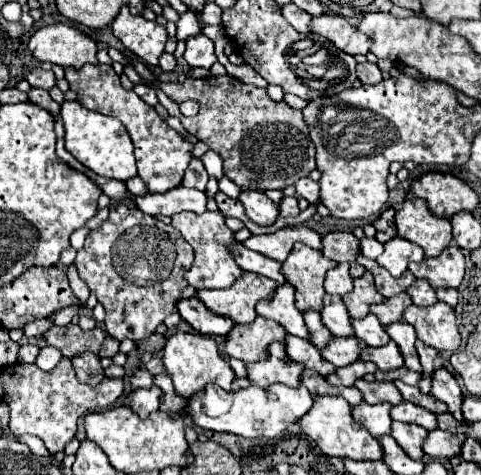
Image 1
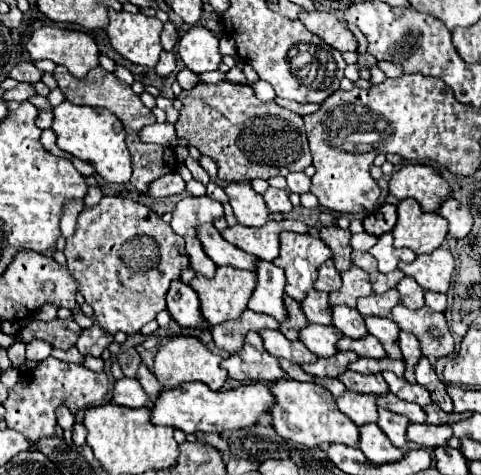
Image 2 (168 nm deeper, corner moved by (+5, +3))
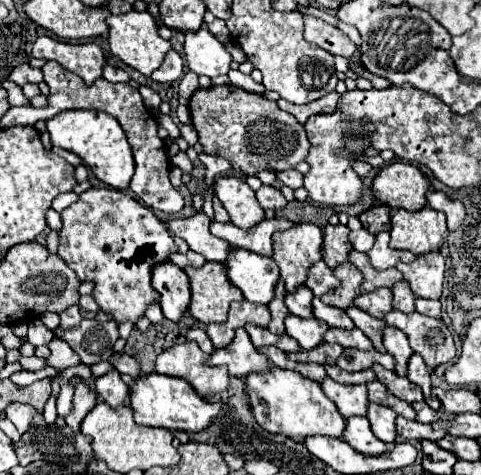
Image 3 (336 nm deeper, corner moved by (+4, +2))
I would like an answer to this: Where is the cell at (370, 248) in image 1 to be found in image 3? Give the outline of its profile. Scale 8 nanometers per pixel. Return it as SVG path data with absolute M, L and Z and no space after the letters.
M367 229L351 231L351 235L349 235L351 245L353 245L357 251L361 251L361 253L367 253L367 251L373 247L373 239L375 239L375 237L373 237Z

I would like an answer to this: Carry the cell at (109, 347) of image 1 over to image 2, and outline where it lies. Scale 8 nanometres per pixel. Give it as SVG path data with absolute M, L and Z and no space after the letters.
M90 326L88 330L82 330L82 336L76 342L76 348L84 356L100 356L110 344L112 344L112 334L102 330L100 326Z

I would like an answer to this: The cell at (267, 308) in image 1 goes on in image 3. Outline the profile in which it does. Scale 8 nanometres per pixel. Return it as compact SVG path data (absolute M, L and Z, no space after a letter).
M231 247L227 259L223 261L227 269L227 279L231 285L241 289L243 297L251 303L269 303L273 299L273 287L279 279L279 267L271 257L259 253Z

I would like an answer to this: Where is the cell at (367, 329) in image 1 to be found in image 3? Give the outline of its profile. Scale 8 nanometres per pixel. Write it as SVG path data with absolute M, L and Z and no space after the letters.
M313 297L313 315L319 321L325 321L329 327L339 327L339 329L353 329L353 321L343 309L325 305L319 297Z

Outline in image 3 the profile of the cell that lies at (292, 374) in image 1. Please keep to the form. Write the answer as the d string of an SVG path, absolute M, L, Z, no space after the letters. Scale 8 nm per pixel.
M237 329L235 339L223 347L223 349L215 349L209 355L209 365L225 365L229 369L229 375L235 377L245 377L247 373L253 371L267 371L271 367L269 359L265 359L265 355L261 355L245 329Z

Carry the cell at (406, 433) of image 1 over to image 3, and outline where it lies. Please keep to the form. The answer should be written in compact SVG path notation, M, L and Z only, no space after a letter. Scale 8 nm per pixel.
M369 403L367 409L367 419L371 423L371 431L377 439L381 439L383 443L395 443L395 419L397 413L393 413L393 409L385 407L385 405L377 405L377 403Z

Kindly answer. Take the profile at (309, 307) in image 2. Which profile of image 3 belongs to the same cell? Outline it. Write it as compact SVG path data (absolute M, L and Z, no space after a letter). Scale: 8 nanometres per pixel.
M297 287L295 293L287 293L285 295L285 305L289 307L289 311L293 315L301 315L301 317L313 317L313 311L311 311L311 299L313 299L313 293L309 291L309 287Z

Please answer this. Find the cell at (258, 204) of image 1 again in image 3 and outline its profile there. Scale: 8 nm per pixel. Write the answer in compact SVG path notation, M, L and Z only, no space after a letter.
M233 175L219 177L215 181L213 191L215 197L227 209L231 223L237 227L249 229L265 217L261 205L255 199L255 191L245 183L243 177L233 177Z

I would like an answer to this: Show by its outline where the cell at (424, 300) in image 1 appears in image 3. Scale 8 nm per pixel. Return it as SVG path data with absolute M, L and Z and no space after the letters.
M399 281L391 287L393 291L393 309L395 311L403 311L403 313L413 313L415 307L413 307L413 301L415 301L415 295L409 291L409 285L405 281Z

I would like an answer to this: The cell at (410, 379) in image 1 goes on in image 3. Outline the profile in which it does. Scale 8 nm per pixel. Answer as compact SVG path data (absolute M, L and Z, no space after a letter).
M343 349L341 357L337 359L337 367L343 371L361 371L373 367L373 363L381 363L385 369L393 369L393 357L389 353L379 353L375 349L361 351L361 349Z

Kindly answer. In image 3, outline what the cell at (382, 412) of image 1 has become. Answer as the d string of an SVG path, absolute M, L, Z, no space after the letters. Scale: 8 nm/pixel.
M325 377L321 381L321 389L337 405L339 413L345 419L355 417L355 415L365 415L367 405L369 405L369 399L365 395L365 391L367 391L365 385L341 385L341 383L335 383L333 379Z

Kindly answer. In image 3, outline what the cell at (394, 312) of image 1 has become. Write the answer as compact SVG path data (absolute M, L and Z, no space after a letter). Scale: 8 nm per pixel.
M375 289L371 293L361 293L353 301L353 305L359 307L359 309L363 309L365 313L377 317L377 319L383 319L393 309L391 307L391 303L393 303L391 299L393 299L391 289Z

